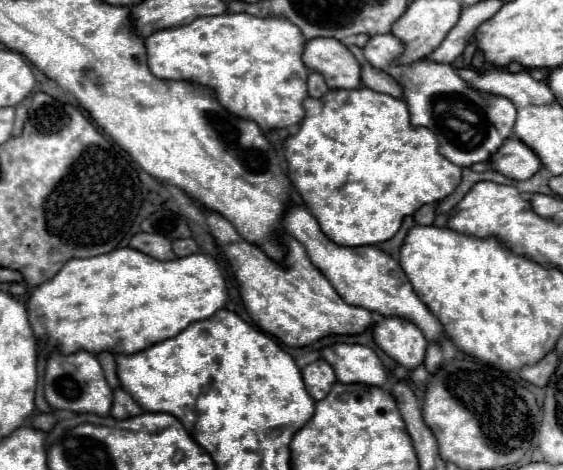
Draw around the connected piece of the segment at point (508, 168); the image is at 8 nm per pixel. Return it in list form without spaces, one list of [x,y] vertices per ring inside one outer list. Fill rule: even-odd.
[[[516,138],[504,140],[504,144],[498,148],[498,152],[494,152],[490,156],[490,166],[492,166],[492,170],[496,170],[512,180],[528,180],[542,168],[536,154],[524,142],[516,140]]]

